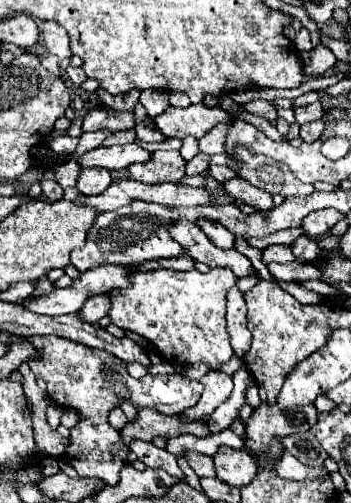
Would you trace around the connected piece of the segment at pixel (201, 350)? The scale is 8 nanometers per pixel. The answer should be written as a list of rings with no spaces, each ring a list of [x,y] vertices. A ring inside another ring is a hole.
[[[197,269],[139,271],[131,277],[131,287],[113,289],[109,293],[109,317],[113,325],[145,337],[163,361],[171,365],[205,363],[211,369],[219,369],[233,357],[225,331],[225,295],[235,283],[237,277],[231,269],[211,269],[209,273]]]

